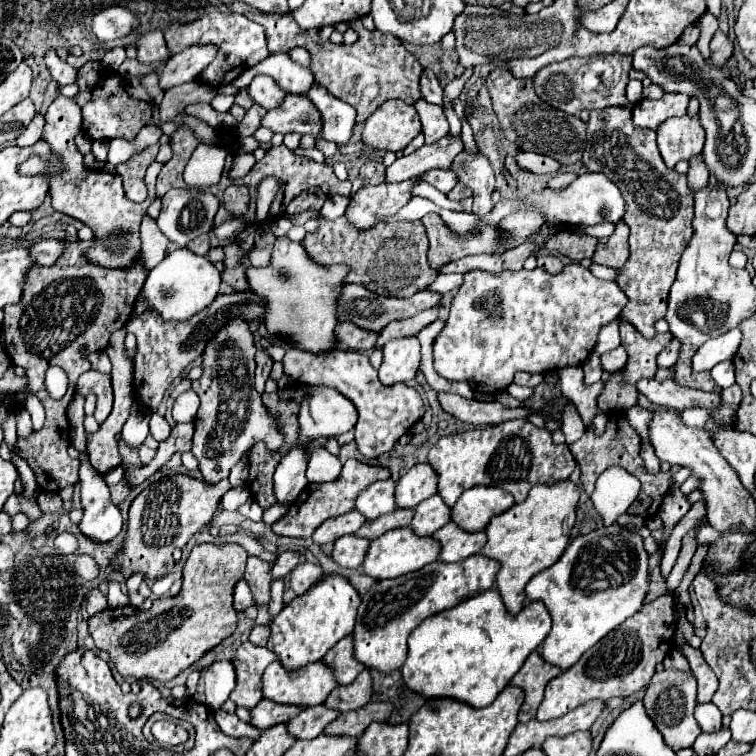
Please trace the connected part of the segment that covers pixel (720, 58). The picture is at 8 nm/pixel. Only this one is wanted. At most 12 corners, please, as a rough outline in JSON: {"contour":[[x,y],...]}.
{"contour":[[717,31],[711,39],[711,63],[723,67],[733,43]]}

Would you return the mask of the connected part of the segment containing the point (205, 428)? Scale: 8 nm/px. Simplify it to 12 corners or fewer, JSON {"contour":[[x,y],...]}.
{"contour":[[235,317],[207,343],[193,455],[207,483],[285,435],[253,387],[255,339]]}

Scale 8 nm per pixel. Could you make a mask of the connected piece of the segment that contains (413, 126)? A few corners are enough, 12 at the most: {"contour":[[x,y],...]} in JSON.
{"contour":[[387,101],[365,121],[363,141],[397,153],[419,133],[417,111]]}

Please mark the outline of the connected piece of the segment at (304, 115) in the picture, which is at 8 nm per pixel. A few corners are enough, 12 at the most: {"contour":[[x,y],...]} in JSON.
{"contour":[[287,95],[261,125],[273,133],[319,137],[319,111],[303,95]]}

